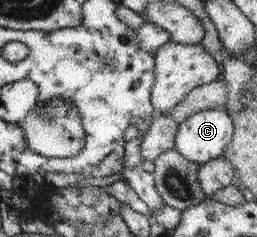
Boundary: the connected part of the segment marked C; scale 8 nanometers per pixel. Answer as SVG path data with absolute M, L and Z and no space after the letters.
M221 108L195 111L178 124L173 150L200 166L222 156L233 131L230 116Z

